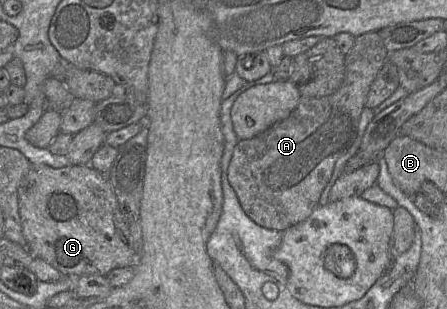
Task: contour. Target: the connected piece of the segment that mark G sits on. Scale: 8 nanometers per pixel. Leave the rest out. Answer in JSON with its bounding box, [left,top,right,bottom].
[19,165,138,275]

